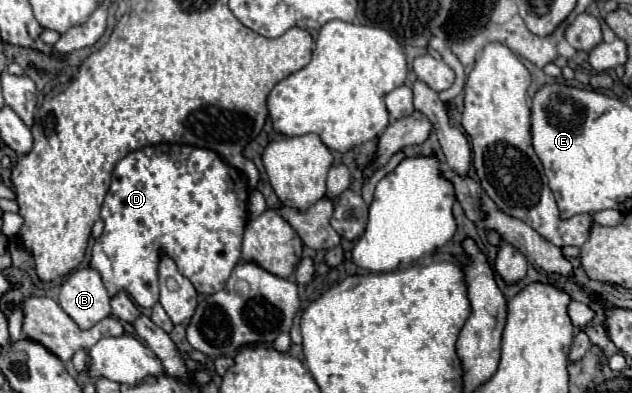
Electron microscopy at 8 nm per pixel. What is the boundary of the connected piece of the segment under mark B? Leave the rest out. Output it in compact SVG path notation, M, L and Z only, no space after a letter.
M92 268L74 270L60 288L60 306L82 328L92 328L102 318L110 316L110 296L102 278Z

